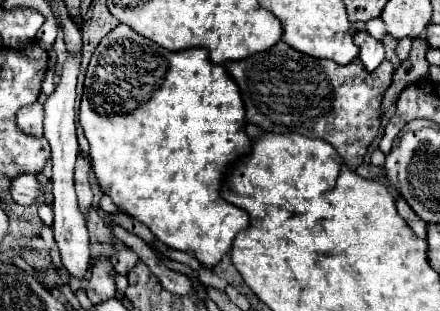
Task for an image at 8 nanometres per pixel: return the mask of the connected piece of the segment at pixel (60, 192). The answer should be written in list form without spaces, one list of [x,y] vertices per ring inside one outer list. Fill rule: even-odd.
[[[68,55],[62,73],[60,73],[60,83],[56,91],[46,99],[44,103],[44,137],[48,139],[52,147],[52,193],[54,193],[54,237],[56,245],[62,255],[62,265],[72,277],[78,277],[84,281],[90,269],[90,241],[88,241],[88,229],[82,213],[78,211],[76,205],[76,193],[74,193],[74,163],[78,157],[78,141],[76,141],[76,77],[80,73],[80,59]]]

